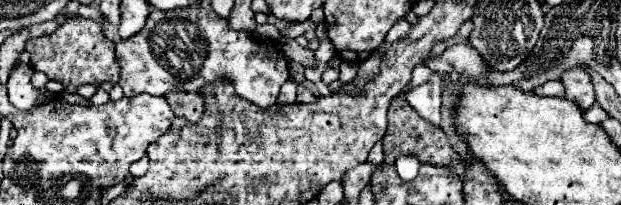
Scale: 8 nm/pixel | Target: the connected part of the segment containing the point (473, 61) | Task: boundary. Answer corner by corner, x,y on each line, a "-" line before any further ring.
463,42
453,44
435,60
425,58
423,64
435,72
441,72
441,74
457,72
457,74
463,74
465,78
471,78
471,80
477,80
489,68
477,50
469,44
463,44

